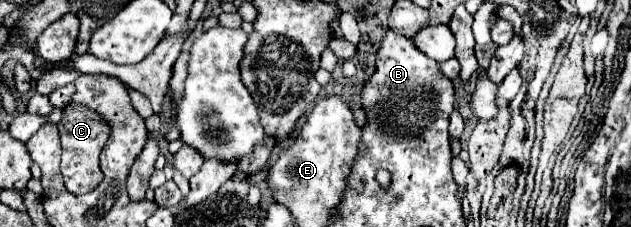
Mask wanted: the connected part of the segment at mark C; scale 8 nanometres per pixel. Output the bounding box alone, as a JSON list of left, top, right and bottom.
[59,104,109,194]

